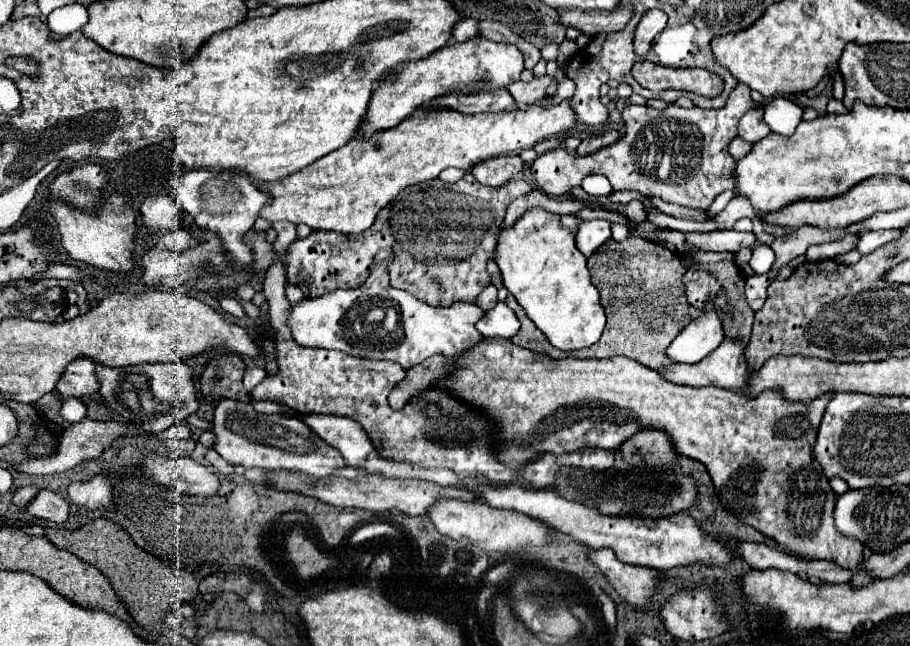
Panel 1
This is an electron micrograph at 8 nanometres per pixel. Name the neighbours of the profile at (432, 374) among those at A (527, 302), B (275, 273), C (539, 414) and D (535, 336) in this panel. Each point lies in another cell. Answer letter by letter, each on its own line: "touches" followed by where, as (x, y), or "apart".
A: apart
B: touches (409, 400)
C: touches (447, 374)
D: apart

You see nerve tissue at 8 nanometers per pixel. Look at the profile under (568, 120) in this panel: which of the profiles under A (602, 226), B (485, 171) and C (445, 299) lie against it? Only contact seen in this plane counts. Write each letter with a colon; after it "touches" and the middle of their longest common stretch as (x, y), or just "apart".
A: apart
B: touches (492, 157)
C: touches (377, 212)

